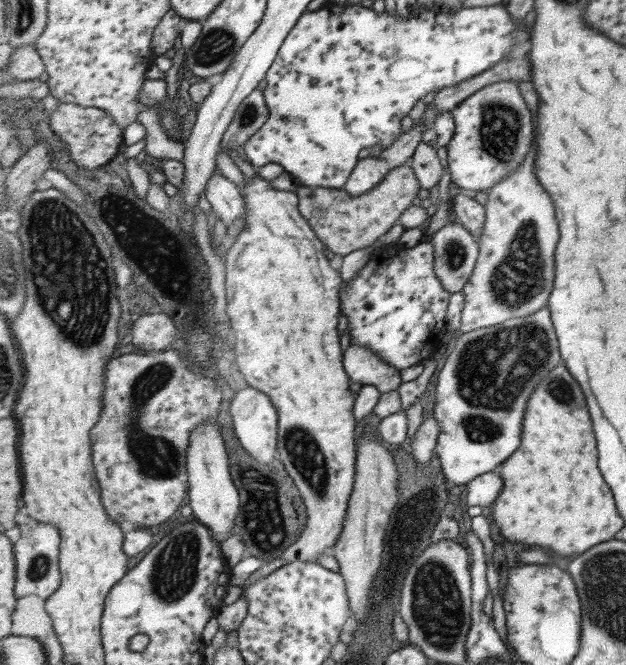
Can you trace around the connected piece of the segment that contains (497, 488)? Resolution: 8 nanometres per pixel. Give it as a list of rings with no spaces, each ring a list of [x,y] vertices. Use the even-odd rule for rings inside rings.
[[[498,471],[487,472],[486,475],[478,476],[467,485],[466,500],[468,506],[483,506],[492,508],[497,498],[505,490],[505,479]]]

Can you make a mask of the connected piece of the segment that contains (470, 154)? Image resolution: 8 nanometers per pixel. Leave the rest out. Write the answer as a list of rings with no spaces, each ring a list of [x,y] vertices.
[[[515,80],[499,81],[475,91],[452,112],[457,126],[447,149],[448,164],[451,181],[462,192],[494,190],[529,156],[529,146],[535,140],[534,113]]]

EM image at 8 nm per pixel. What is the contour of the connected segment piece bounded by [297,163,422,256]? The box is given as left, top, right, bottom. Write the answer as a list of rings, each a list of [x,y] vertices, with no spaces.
[[[411,163],[393,168],[375,188],[361,194],[351,195],[346,188],[308,187],[299,184],[299,211],[312,226],[326,248],[334,254],[347,256],[355,250],[374,247],[378,240],[399,224],[401,214],[408,210],[421,194],[422,185]]]

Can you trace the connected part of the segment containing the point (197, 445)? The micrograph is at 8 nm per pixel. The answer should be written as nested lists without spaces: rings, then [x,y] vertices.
[[[215,421],[203,422],[191,436],[191,446],[187,450],[187,475],[190,476],[189,505],[197,521],[211,530],[215,540],[223,544],[231,538],[235,520],[239,514],[239,490],[231,480],[229,456],[221,436],[220,425]]]

